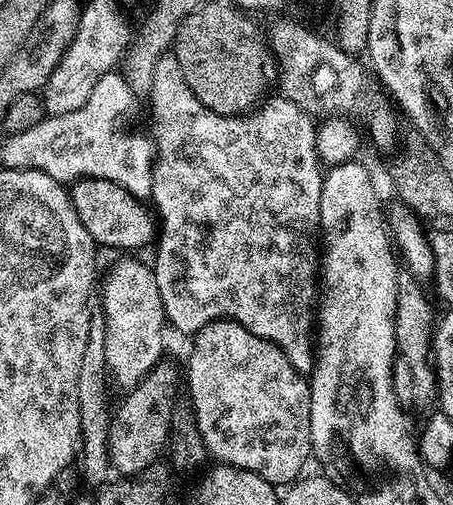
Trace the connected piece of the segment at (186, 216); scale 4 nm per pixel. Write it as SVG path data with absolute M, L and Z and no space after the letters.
M169 52L162 54L153 68L153 84L148 94L149 106L153 109L153 122L157 125L154 130L151 130L155 151L151 202L157 205L156 217L160 221L161 218L165 221L162 226L161 223L159 226L159 241L156 243L156 246L158 245L157 255L151 258L151 265L155 284L159 288L161 306L165 309L166 323L174 326L179 332L192 336L204 328L208 322L214 320L237 322L243 328L247 328L247 332L268 342L274 342L289 357L289 361L296 370L312 371L315 342L311 335L315 330L315 299L319 294L319 258L316 253L313 255L313 238L315 242L315 235L318 233L321 221L319 196L321 195L323 174L319 169L311 171L309 178L305 175L305 166L311 165L312 162L314 164L315 156L311 147L311 128L309 130L309 122L305 119L304 112L301 111L302 107L291 101L290 98L276 96L277 98L266 97L260 105L248 111L247 116L211 112L206 106L199 104L195 92L191 92L191 88L187 88L187 80L183 80L179 60Z

